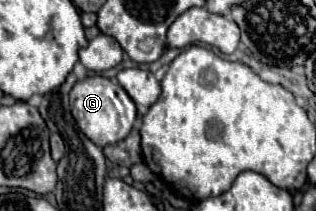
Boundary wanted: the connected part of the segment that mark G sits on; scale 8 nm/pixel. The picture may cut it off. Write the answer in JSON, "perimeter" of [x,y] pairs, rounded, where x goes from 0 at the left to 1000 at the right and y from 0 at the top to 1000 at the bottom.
{"perimeter":[[[282,360],[256,389],[244,389],[225,417],[225,540],[250,597],[250,616],[307,692],[370,682],[389,664],[421,607],[427,578],[427,483],[408,464],[408,445],[358,379],[326,360]]]}

